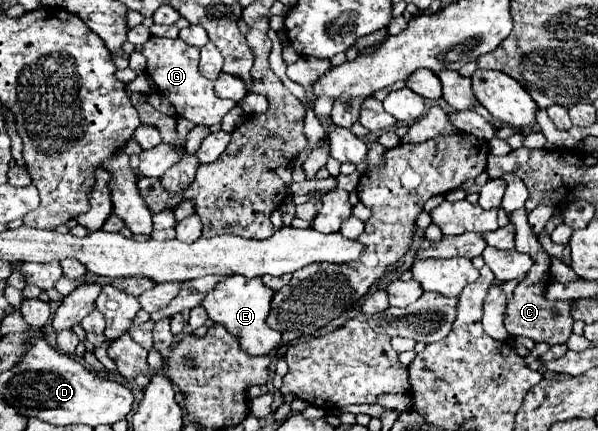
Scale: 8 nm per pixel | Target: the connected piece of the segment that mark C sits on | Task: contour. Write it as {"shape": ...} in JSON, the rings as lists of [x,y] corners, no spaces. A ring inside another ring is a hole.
{"shape":[[[520,209],[518,213],[512,213],[510,223],[514,223],[514,227],[516,227],[516,251],[528,253],[534,259],[534,265],[530,267],[528,275],[514,289],[512,299],[508,299],[508,309],[506,309],[506,317],[504,317],[506,331],[510,335],[522,335],[522,337],[530,337],[532,341],[546,341],[550,345],[566,343],[572,333],[572,323],[574,323],[574,319],[570,315],[572,301],[546,297],[546,287],[548,287],[546,275],[550,275],[548,273],[550,271],[550,257],[544,253],[542,245],[538,243],[536,235],[532,233],[528,219],[526,219],[526,211]]]}

